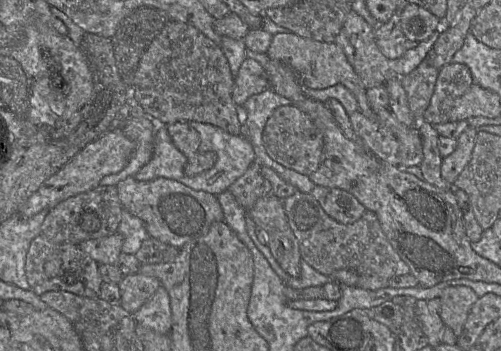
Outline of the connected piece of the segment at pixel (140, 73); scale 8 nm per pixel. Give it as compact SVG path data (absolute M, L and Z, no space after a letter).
M169 21L139 62L131 99L156 123L196 121L238 136L241 124L232 97L233 86L234 78L222 49L195 27Z

